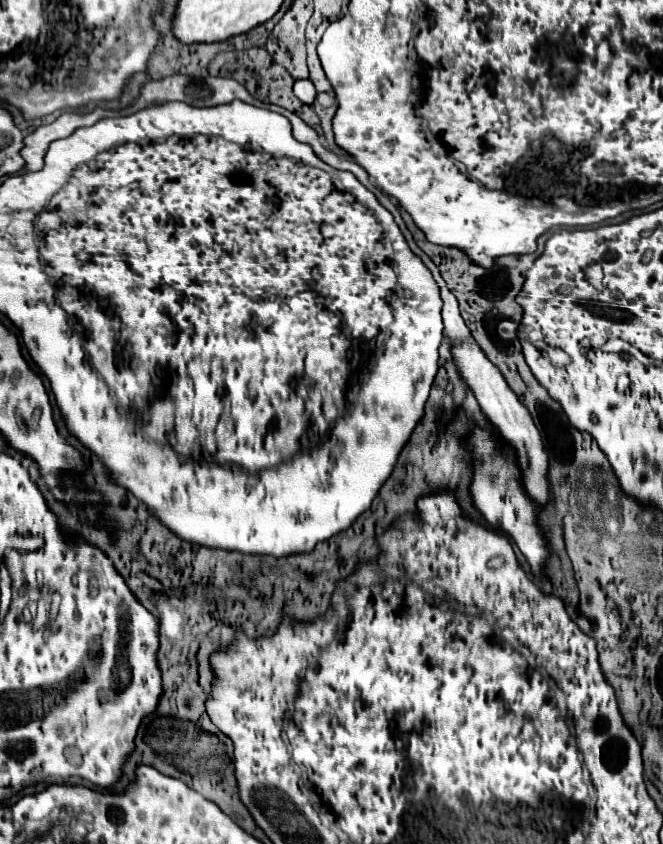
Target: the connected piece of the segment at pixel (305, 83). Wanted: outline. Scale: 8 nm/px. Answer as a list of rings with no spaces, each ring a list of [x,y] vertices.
[[[298,79],[294,81],[294,95],[304,101],[304,103],[312,103],[312,99],[316,97],[316,91],[314,91],[314,83],[310,79]]]

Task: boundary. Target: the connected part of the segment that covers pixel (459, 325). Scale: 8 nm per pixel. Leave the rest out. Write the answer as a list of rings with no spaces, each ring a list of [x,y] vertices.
[[[426,255],[426,259],[422,259],[426,263],[426,267],[432,271],[438,287],[440,287],[440,295],[444,301],[442,307],[442,319],[444,319],[444,335],[450,339],[450,353],[456,365],[456,371],[460,373],[460,377],[464,379],[464,383],[472,389],[482,413],[492,421],[492,425],[500,431],[500,435],[504,435],[504,439],[508,439],[512,443],[512,447],[516,447],[516,453],[520,455],[520,467],[524,467],[524,485],[528,487],[528,491],[532,491],[532,495],[536,495],[536,499],[540,499],[540,503],[546,505],[548,501],[548,481],[546,481],[546,469],[548,469],[548,455],[544,451],[542,445],[542,437],[532,421],[532,417],[528,415],[528,409],[518,401],[516,393],[510,389],[508,381],[504,379],[502,371],[496,369],[496,365],[486,357],[486,353],[480,349],[480,345],[476,343],[476,339],[472,337],[470,329],[466,327],[460,309],[458,309],[458,301],[456,297],[446,289],[444,279],[440,277],[438,267],[432,263],[432,259]]]

